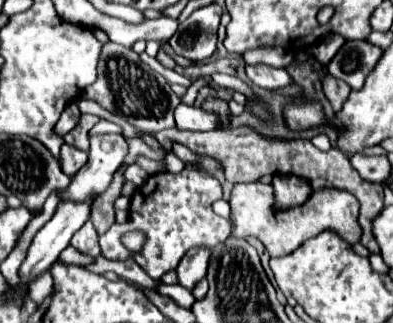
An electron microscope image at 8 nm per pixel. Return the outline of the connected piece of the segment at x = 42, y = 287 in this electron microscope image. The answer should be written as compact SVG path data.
M45 274L45 278L35 278L35 280L31 282L31 292L29 292L29 296L31 296L33 300L37 300L37 304L41 304L43 298L49 294L49 284L51 284L51 288L53 288L53 276L51 276L51 274Z

